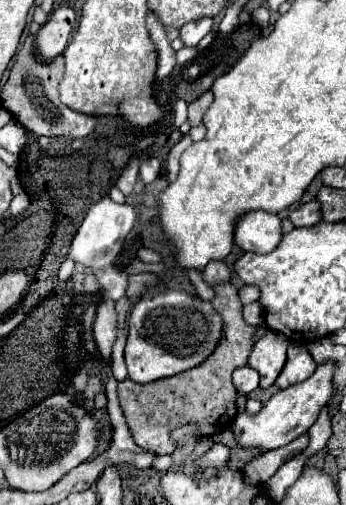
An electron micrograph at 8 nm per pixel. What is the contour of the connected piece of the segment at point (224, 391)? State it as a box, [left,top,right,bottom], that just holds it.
[118,284,260,454]

